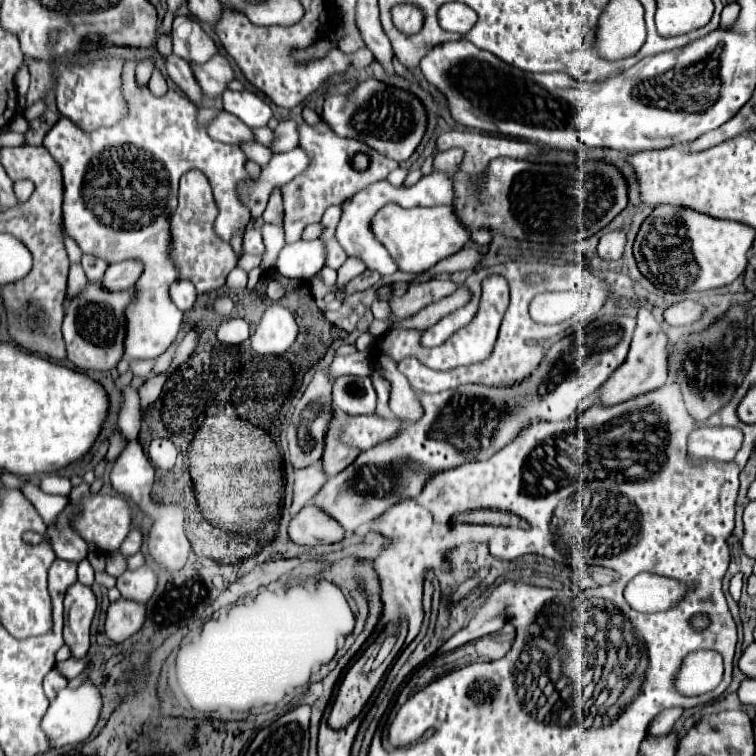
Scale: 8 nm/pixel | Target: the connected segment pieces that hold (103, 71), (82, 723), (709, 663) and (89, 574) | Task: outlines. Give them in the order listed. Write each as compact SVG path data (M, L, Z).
M101 58L89 66L59 66L57 80L57 108L83 130L111 126L125 116L125 102L121 96L121 68L119 58Z
M89 680L77 690L71 690L71 688L61 690L61 694L57 694L57 698L51 702L45 718L41 720L41 730L45 732L45 736L49 740L49 748L73 746L73 744L87 740L97 724L99 712L101 712L101 696L99 696L99 690Z
M697 650L683 660L675 686L683 696L699 696L717 688L721 676L723 676L721 654L713 650Z
M83 560L83 562L79 564L77 574L79 574L77 580L79 580L81 584L85 584L85 586L91 586L91 584L93 584L93 568L91 568L91 564L89 564L87 560Z

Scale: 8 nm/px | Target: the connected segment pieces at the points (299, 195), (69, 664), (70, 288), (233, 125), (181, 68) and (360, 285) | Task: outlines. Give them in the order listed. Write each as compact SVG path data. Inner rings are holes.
M321 122L317 126L299 124L297 130L299 130L299 148L309 156L309 166L305 168L305 172L295 176L289 184L281 186L281 196L283 196L283 206L285 206L285 236L289 244L299 240L307 224L319 222L323 212L331 204L341 204L347 198L351 198L357 190L377 180L385 180L387 174L399 166L395 160L385 158L383 154L369 148L367 144L361 144L359 140L341 138L333 134L327 122ZM359 152L369 156L369 168L365 172L357 172L353 168L353 156Z
M69 658L69 660L65 660L65 662L59 662L55 668L57 668L67 680L71 680L71 678L75 678L77 674L81 674L81 670L85 668L85 662L83 662L83 660Z
M73 264L69 270L69 284L67 284L67 298L73 298L75 294L79 294L87 284L85 272L79 264Z
M221 110L221 112L209 122L207 134L209 134L213 140L227 142L227 144L239 144L239 142L245 142L245 140L253 140L251 130L249 130L239 118L233 118L233 114L229 114L229 112L225 112L225 110Z
M171 54L171 56L165 58L165 68L167 68L169 78L187 94L189 100L193 100L193 102L201 100L201 88L197 86L197 80L193 78L189 62L185 62L183 58Z
M367 270L367 272L359 274L357 278L353 278L353 280L347 284L347 294L367 290L367 288L375 286L379 280L381 280L381 274L377 274L377 272L369 272L369 270Z

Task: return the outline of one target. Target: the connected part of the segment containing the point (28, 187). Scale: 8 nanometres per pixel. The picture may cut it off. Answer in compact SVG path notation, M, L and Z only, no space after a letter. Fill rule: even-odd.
M27 180L15 182L15 184L13 184L13 192L15 192L15 198L17 198L19 202L23 202L23 200L29 198L29 194L33 194L33 184L27 182Z

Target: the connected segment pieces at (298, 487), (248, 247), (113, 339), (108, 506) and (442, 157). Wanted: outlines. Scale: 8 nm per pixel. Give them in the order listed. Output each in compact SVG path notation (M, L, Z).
M307 466L307 468L297 470L291 514L297 514L303 506L307 506L315 498L315 494L323 488L325 482L327 482L327 474L323 472L321 466Z
M249 228L245 232L243 248L245 248L245 254L255 254L255 256L261 256L265 252L265 244L263 244L259 228Z
M89 282L83 294L67 302L67 314L63 320L63 336L67 342L67 360L81 372L87 370L111 370L123 356L125 340L125 316L123 310L131 302L131 290L109 294L99 288L99 282Z
M91 494L79 504L81 516L75 518L75 528L81 538L95 542L105 554L117 550L131 528L129 504L121 496L103 494Z
M457 148L447 150L443 154L435 154L435 158L433 158L433 172L449 174L449 172L453 172L459 166L461 158L463 158L463 150L457 150Z

